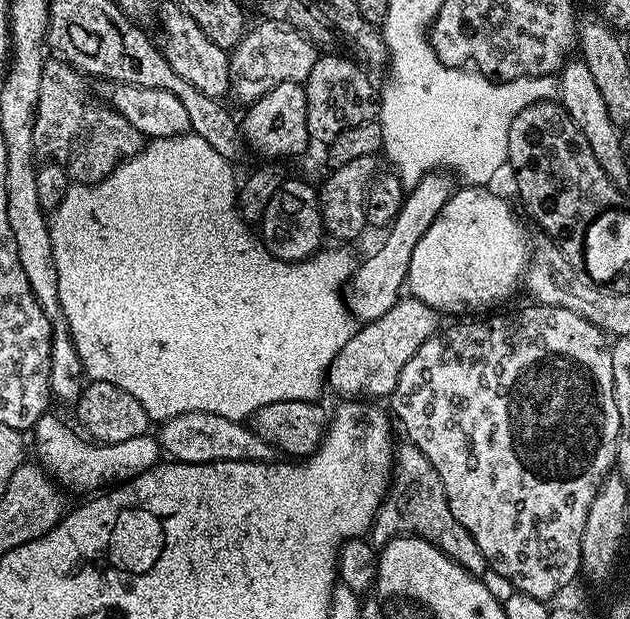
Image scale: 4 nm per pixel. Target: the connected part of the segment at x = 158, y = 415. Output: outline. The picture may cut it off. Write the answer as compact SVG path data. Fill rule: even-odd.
M194 133L151 139L131 159L124 159L111 174L99 183L75 183L67 188L65 197L50 212L53 258L57 265L57 295L60 309L67 318L72 340L75 342L82 370L91 381L109 381L117 389L125 389L129 397L141 401L141 409L153 421L172 419L181 413L217 413L240 421L250 420L261 405L273 401L315 401L325 391L327 370L331 362L345 349L345 341L357 330L357 320L350 311L341 292L346 288L356 266L347 251L320 249L300 263L286 263L271 255L267 244L255 235L246 219L239 213L237 179L232 160L221 157L211 148L205 137Z

